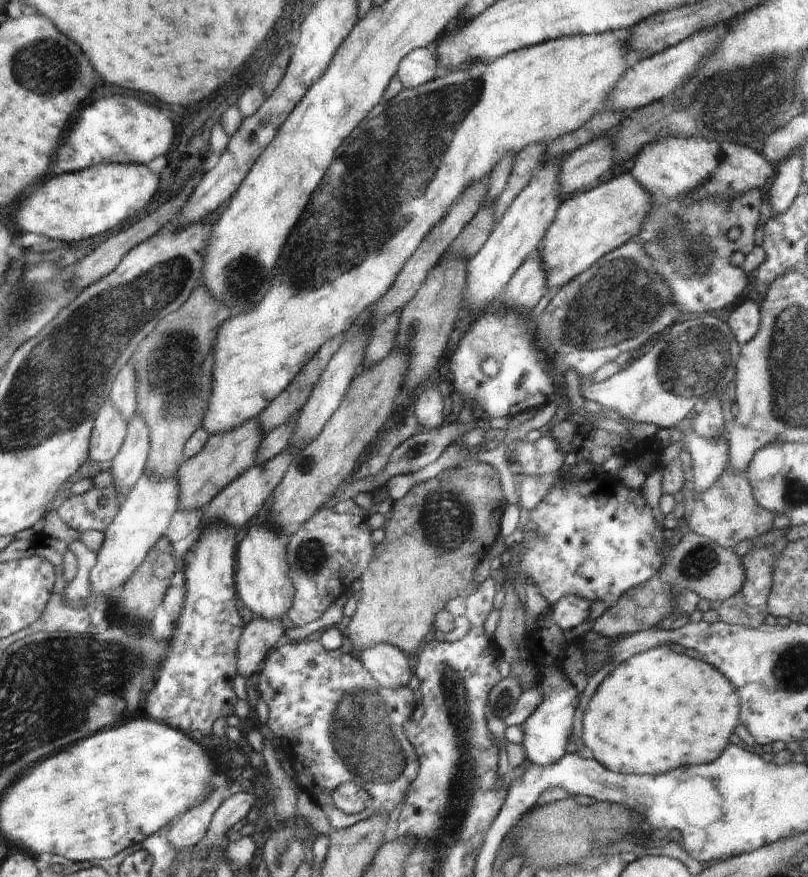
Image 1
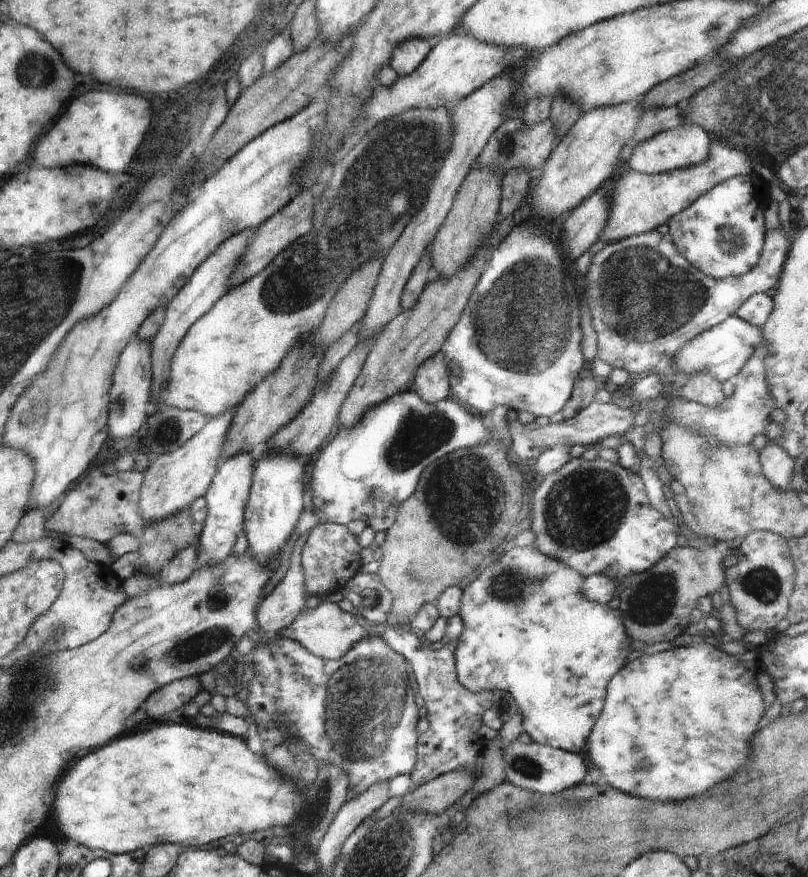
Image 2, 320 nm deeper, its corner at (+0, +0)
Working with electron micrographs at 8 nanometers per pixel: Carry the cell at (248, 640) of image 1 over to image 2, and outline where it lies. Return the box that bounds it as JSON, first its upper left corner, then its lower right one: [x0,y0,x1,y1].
[257,532,308,637]

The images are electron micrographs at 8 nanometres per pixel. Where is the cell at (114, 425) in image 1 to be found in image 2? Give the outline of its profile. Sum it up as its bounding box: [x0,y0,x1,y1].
[108,335,151,440]

